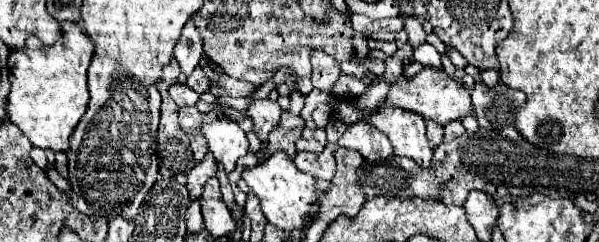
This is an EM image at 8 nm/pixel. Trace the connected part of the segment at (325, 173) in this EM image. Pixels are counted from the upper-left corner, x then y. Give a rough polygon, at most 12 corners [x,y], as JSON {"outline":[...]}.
{"outline":[[328,144],[320,154],[298,152],[300,172],[330,180],[336,170],[334,150]]}

